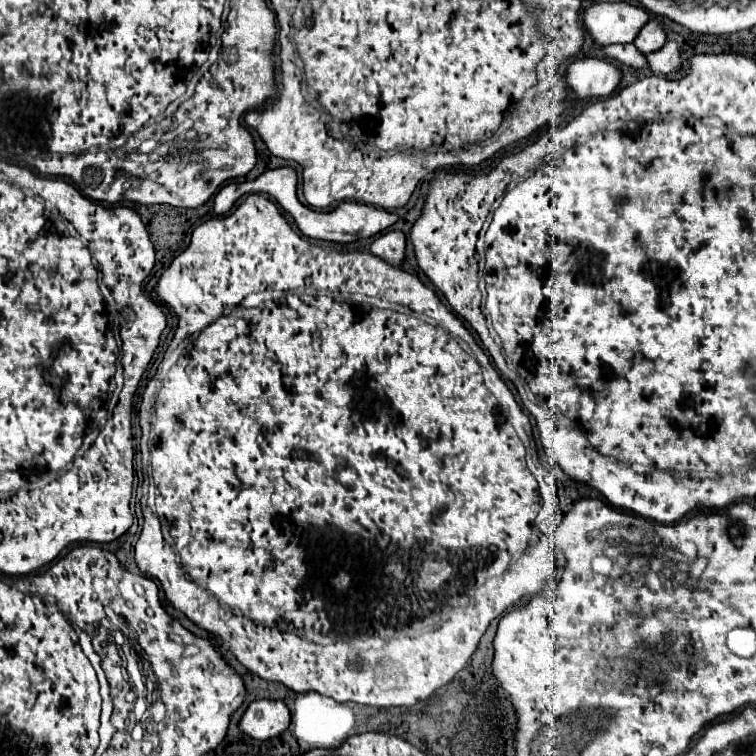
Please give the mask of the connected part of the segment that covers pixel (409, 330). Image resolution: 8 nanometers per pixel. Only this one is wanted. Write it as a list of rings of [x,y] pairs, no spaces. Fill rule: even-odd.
[[[249,195],[233,213],[229,213],[229,215],[225,215],[225,217],[209,219],[209,221],[201,223],[201,225],[193,231],[193,237],[191,237],[189,247],[187,247],[179,257],[175,257],[173,263],[163,271],[163,275],[161,275],[161,279],[157,281],[153,293],[155,293],[155,297],[157,297],[163,305],[167,305],[167,307],[179,317],[179,323],[177,323],[177,333],[175,333],[171,343],[166,349],[155,375],[146,386],[146,390],[142,396],[142,405],[139,410],[139,422],[142,431],[139,450],[144,474],[142,484],[143,495],[140,501],[145,521],[141,535],[139,535],[139,541],[137,541],[137,545],[135,545],[135,557],[151,557],[151,561],[147,563],[147,567],[141,567],[141,559],[135,559],[135,561],[139,561],[137,565],[139,565],[139,569],[143,569],[143,575],[153,577],[153,579],[157,579],[157,581],[163,585],[163,591],[165,591],[167,599],[171,601],[171,605],[173,605],[177,611],[185,613],[197,627],[201,627],[201,629],[205,629],[205,631],[209,631],[209,633],[221,637],[221,639],[225,641],[225,645],[229,647],[229,651],[237,657],[237,661],[239,661],[243,667],[247,667],[251,673],[259,675],[259,677],[265,679],[265,681],[283,683],[285,687],[289,687],[289,689],[295,691],[295,693],[317,691],[317,693],[327,695],[327,697],[331,697],[331,699],[335,699],[335,701],[353,701],[353,703],[373,705],[373,707],[401,707],[401,705],[409,707],[409,705],[415,705],[417,701],[429,699],[439,687],[447,685],[447,683],[467,665],[467,661],[471,659],[471,655],[473,655],[475,649],[477,649],[479,639],[483,637],[483,633],[487,631],[489,623],[491,623],[495,617],[499,617],[507,607],[513,607],[523,595],[539,595],[539,593],[549,585],[549,581],[553,581],[555,571],[557,571],[557,547],[555,547],[555,539],[553,539],[553,537],[547,537],[549,533],[546,533],[546,531],[550,532],[549,528],[557,528],[557,525],[560,524],[560,520],[556,516],[557,511],[559,511],[557,485],[555,485],[553,477],[545,471],[545,467],[543,467],[541,461],[539,461],[537,445],[535,445],[535,439],[533,439],[531,421],[529,421],[529,417],[525,415],[522,406],[517,403],[512,392],[507,389],[507,385],[499,379],[499,373],[495,367],[491,365],[488,356],[477,341],[475,341],[473,334],[469,333],[469,331],[465,329],[465,325],[439,301],[439,297],[435,295],[435,291],[429,289],[429,287],[425,287],[415,275],[411,275],[411,273],[407,273],[407,271],[403,271],[403,269],[399,269],[399,267],[395,267],[395,265],[389,265],[389,263],[383,261],[381,257],[373,255],[373,253],[367,253],[367,251],[341,253],[341,251],[323,249],[323,247],[319,247],[319,245],[313,245],[309,239],[299,237],[299,235],[289,227],[289,223],[285,221],[285,217],[279,213],[277,205],[275,205],[271,199],[267,199],[265,195]],[[183,337],[187,337],[187,341],[185,341],[185,353],[179,355],[179,341],[181,341]],[[263,341],[265,341],[265,355],[259,357],[259,359],[255,359],[255,353],[259,353],[259,345],[263,345]],[[519,437],[521,437],[521,441],[523,441],[525,447],[527,447],[527,465],[529,465],[531,471],[529,471],[527,465],[525,465],[525,447],[523,447],[523,443],[519,441]],[[149,478],[155,481],[155,485],[157,485],[157,499],[155,499],[155,513],[157,513],[157,515],[153,513],[152,509],[147,505]],[[157,517],[163,519],[163,523],[169,527],[169,533],[171,533],[171,537],[173,537],[175,551],[179,553],[179,557],[175,555],[175,551],[171,549],[171,545],[165,543],[163,533],[161,533],[161,525],[159,525],[159,519]],[[375,535],[377,535],[377,539],[381,539],[381,535],[383,535],[383,537],[391,537],[391,541],[399,541],[399,543],[397,543],[397,545],[395,545],[395,543],[387,543],[387,545],[385,545],[385,543],[375,541]],[[311,633],[319,635],[319,637],[323,639],[323,643],[321,643],[321,645],[319,645],[319,643],[313,643],[313,641],[311,641]]]

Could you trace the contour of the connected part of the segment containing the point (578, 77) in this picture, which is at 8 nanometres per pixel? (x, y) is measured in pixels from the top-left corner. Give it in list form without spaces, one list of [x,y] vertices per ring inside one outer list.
[[[575,59],[567,65],[565,81],[581,99],[609,97],[621,79],[621,71],[605,59]]]

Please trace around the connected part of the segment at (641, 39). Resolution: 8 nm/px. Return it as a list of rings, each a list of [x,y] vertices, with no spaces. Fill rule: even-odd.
[[[647,21],[647,25],[643,25],[643,29],[633,41],[633,45],[641,53],[651,53],[655,49],[661,49],[663,43],[665,43],[665,31],[657,21]]]

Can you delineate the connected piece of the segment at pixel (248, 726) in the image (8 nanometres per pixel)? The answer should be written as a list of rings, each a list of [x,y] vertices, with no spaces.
[[[259,699],[249,703],[247,711],[239,721],[239,729],[241,733],[253,739],[265,741],[283,733],[289,727],[289,723],[291,723],[291,715],[283,701]]]

